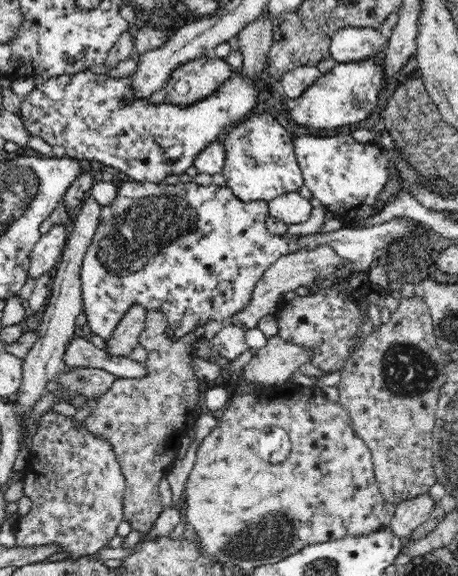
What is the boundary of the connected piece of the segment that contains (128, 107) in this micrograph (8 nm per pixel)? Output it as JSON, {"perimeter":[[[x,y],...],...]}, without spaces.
{"perimeter":[[[90,70],[52,77],[34,86],[31,93],[24,97],[18,114],[31,136],[38,136],[52,146],[64,147],[66,156],[99,161],[108,167],[119,169],[122,178],[157,184],[164,182],[170,175],[186,173],[202,150],[219,142],[236,124],[259,109],[256,99],[261,88],[256,87],[252,80],[240,77],[239,71],[235,71],[232,79],[225,81],[212,95],[184,107],[167,100],[152,103],[149,98],[136,98],[131,79],[130,76],[96,75]]]}

